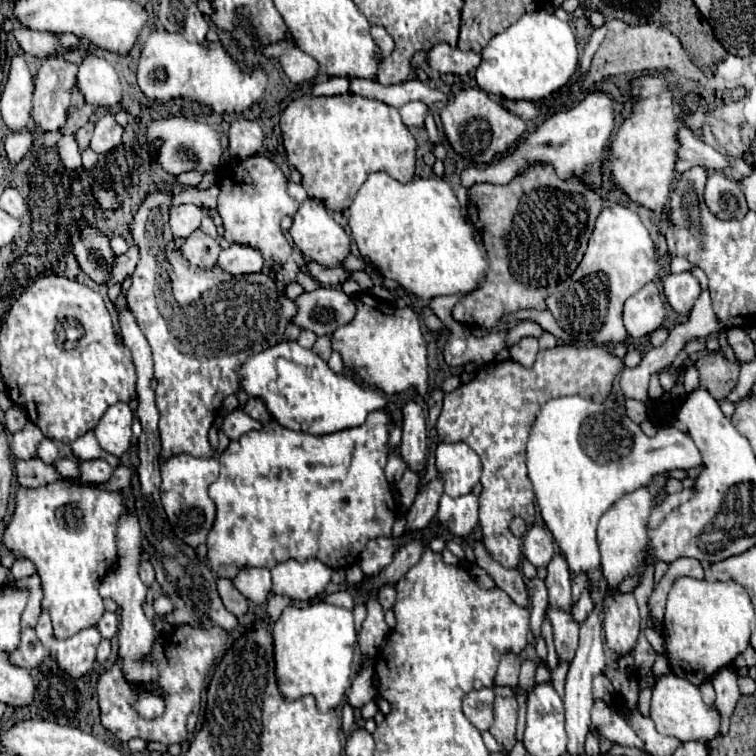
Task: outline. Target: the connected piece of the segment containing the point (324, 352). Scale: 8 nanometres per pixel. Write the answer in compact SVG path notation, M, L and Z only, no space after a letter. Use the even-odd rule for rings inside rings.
M318 337L318 339L316 339L316 343L314 343L314 347L312 347L312 351L314 351L314 353L318 353L324 361L328 361L328 359L330 359L330 353L332 353L330 339L328 339L328 337Z

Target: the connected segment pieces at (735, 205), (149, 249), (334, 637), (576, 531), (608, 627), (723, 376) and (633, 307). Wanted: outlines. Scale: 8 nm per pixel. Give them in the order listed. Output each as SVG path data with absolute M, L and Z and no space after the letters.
M710 173L704 199L708 209L718 219L736 219L738 215L748 213L748 205L740 185L728 179L724 173Z
M170 183L168 189L148 191L134 213L132 223L128 225L128 231L134 237L134 245L140 249L140 263L136 265L136 271L132 275L132 285L128 289L126 301L128 309L138 321L138 327L142 329L144 337L152 347L154 377L158 381L156 407L160 411L162 461L178 453L190 453L194 457L212 455L212 447L208 443L208 429L212 427L224 397L236 393L242 387L238 369L254 353L278 345L284 337L286 325L296 315L294 301L288 299L282 287L274 283L264 271L240 275L238 281L234 275L222 271L218 265L214 269L198 269L180 255L180 251L174 247L174 237L168 223L174 187L176 185Z
M314 603L304 609L286 607L272 627L276 679L288 701L314 695L316 707L324 713L340 705L350 687L356 627L352 611L328 603Z
M578 395L550 399L542 407L528 437L526 457L528 457L526 459L528 477L534 485L534 493L536 493L542 519L546 527L552 531L554 541L558 543L560 551L564 553L572 575L582 573L588 577L588 589L594 589L598 581L602 579L600 553L596 545L596 525L602 513L606 513L606 509L610 509L610 505L614 505L626 493L646 487L654 477L666 471L694 469L702 465L702 453L698 451L698 447L686 433L674 427L662 427L654 437L646 437L640 425L630 421L626 413L616 411L616 409L606 409L600 403L588 401Z
M606 591L602 609L604 609L604 635L608 647L618 655L630 653L640 633L640 613L634 595Z
M706 353L700 359L696 359L698 371L700 371L700 385L706 387L716 399L726 399L732 391L740 365L724 359L718 353Z
M656 283L644 285L624 305L624 325L628 335L640 339L666 323L666 309Z

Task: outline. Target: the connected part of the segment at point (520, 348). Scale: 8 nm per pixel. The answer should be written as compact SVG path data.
M524 337L520 343L510 347L510 355L520 365L532 367L536 361L536 355L538 355L538 339L536 337Z

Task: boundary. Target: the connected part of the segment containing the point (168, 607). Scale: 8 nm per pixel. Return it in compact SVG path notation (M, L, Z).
M165 595L159 596L153 602L153 608L158 615L165 615L171 613L174 609L174 605L168 597Z

